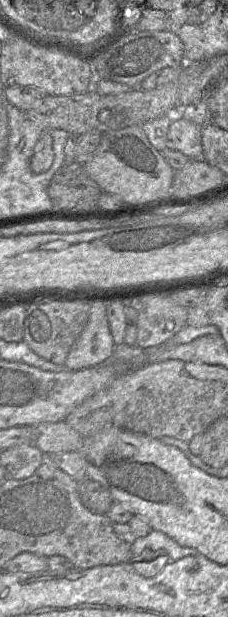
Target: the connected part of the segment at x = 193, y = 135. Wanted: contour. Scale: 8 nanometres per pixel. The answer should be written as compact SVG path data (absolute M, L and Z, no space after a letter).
M180 111L177 112L167 133L167 148L182 152L190 160L204 160L202 126L184 119L180 116Z

